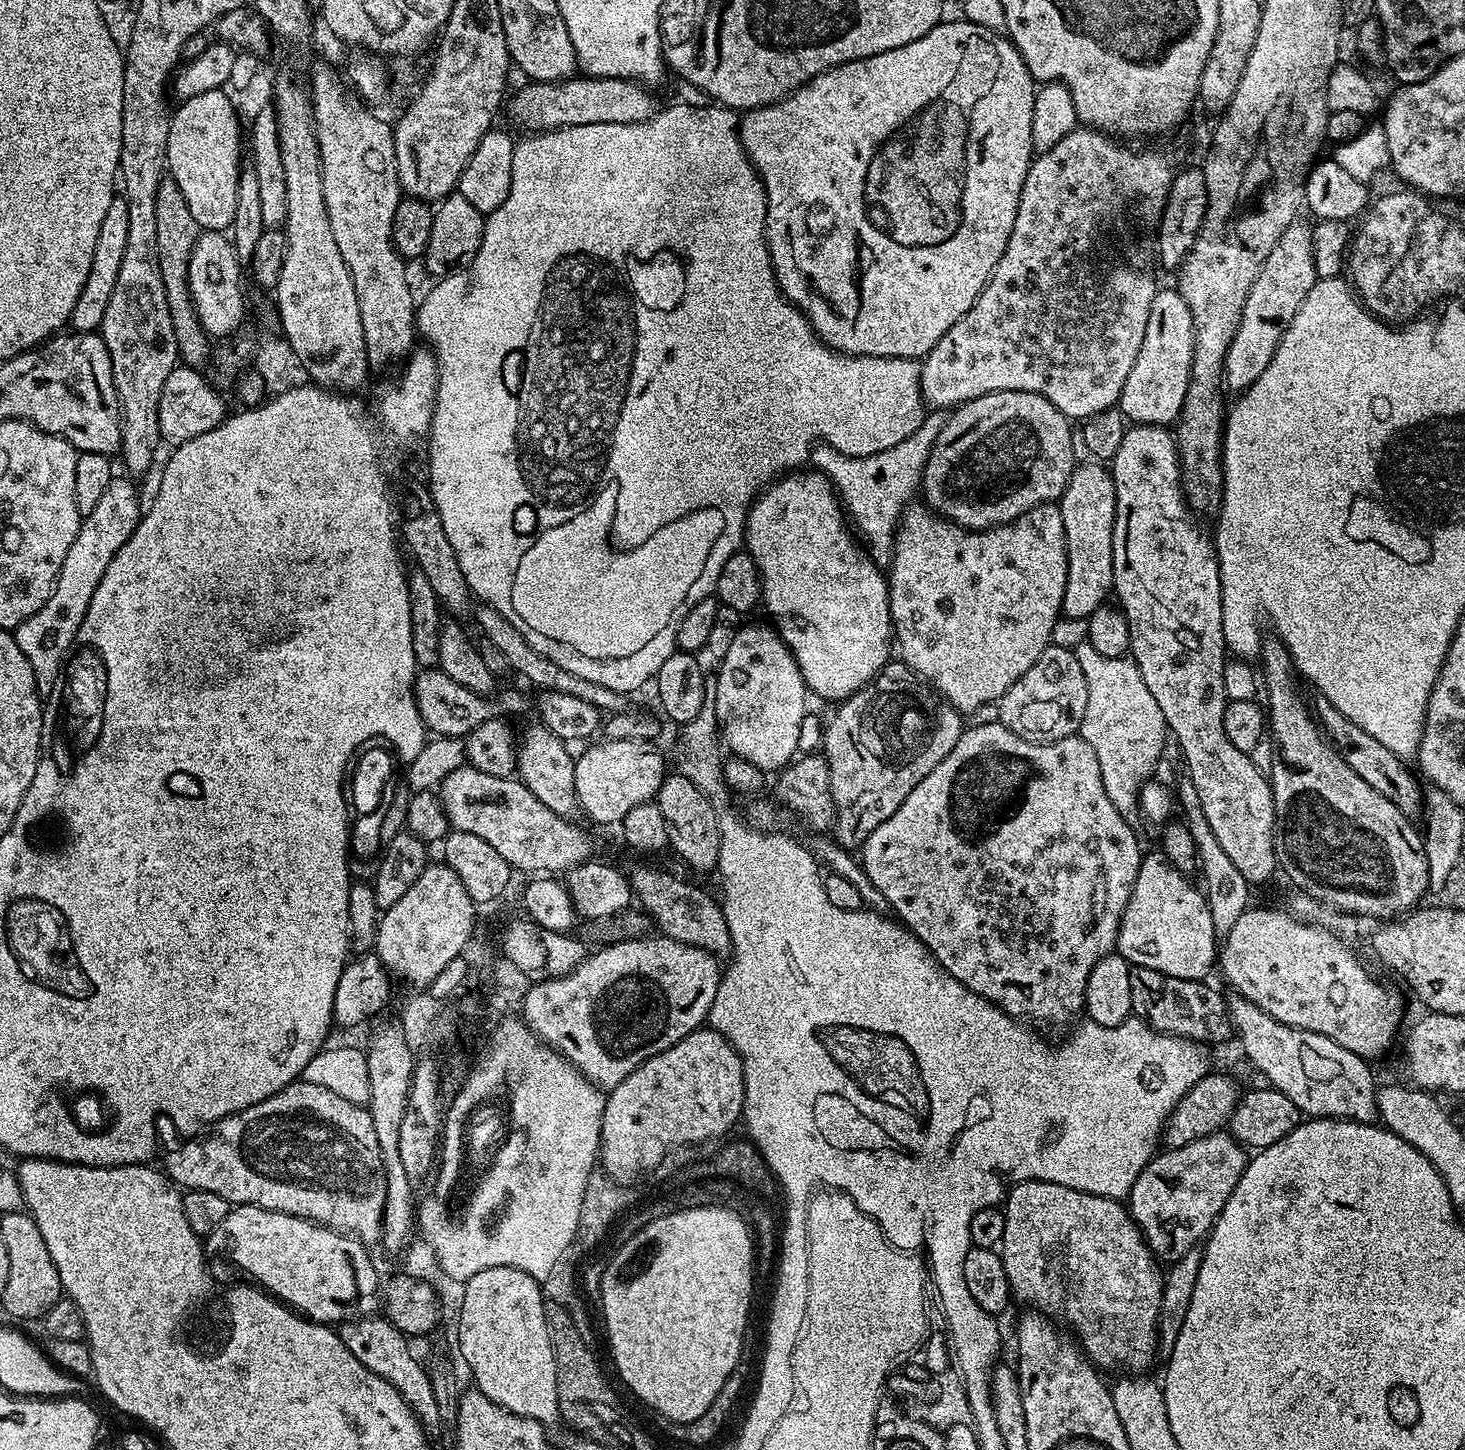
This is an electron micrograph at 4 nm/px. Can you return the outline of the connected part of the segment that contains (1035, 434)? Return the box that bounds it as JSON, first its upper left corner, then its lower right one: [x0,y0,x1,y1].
[923,392,1078,530]

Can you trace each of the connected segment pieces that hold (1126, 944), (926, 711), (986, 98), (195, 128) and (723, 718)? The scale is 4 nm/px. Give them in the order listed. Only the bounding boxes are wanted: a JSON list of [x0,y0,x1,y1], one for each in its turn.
[[1115,850,1218,980],[822,674,964,850],[738,18,1038,360],[167,88,242,232],[714,623,810,770]]

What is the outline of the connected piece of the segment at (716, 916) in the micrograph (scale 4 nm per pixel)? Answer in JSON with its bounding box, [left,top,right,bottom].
[626,864,731,954]

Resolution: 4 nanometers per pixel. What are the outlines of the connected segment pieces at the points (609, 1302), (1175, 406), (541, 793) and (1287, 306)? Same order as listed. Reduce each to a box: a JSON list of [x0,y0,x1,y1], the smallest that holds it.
[[599,1204,754,1424],[1118,287,1194,425],[516,722,580,821],[1224,222,1317,394]]

